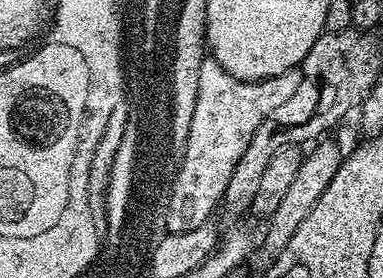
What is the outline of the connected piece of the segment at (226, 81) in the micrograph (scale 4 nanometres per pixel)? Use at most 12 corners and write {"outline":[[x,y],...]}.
{"outline":[[212,56],[187,158],[191,194],[174,191],[163,225],[191,232],[214,217],[255,128],[301,83],[262,82]]}

